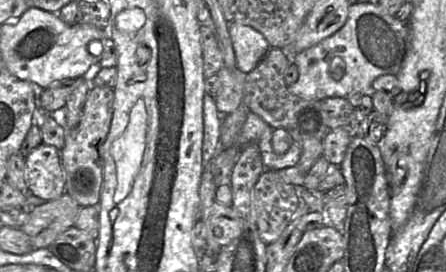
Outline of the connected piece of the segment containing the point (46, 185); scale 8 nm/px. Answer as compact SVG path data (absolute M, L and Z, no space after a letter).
M39 144L25 157L25 172L29 192L46 202L65 192L65 173L57 148Z

